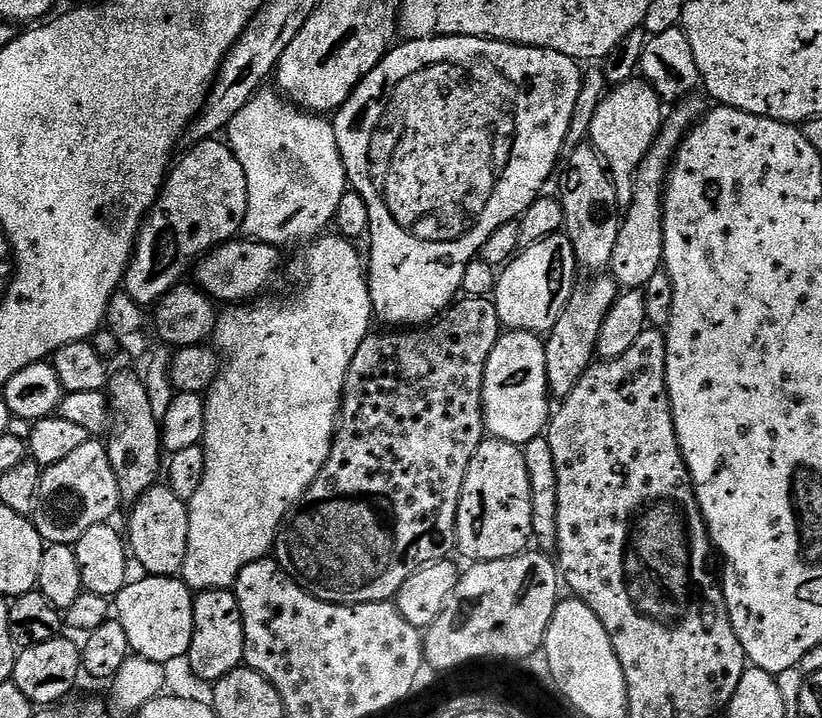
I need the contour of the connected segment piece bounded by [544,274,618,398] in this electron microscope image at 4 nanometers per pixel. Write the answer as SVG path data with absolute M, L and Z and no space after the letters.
M596 274L588 279L592 280L586 281L585 284L583 281L573 288L572 297L566 302L558 322L544 340L548 391L553 397L568 396L574 390L574 386L578 386L582 374L586 374L596 356L602 322L606 322L606 314L610 314L610 306L614 306L618 295L618 285L611 275Z

